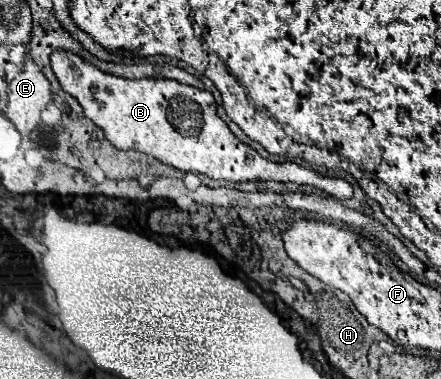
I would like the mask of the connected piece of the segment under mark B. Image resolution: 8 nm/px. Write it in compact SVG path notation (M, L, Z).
M56 50L50 56L50 66L60 88L78 100L84 116L102 128L106 140L118 150L136 150L178 170L204 174L214 180L276 180L308 184L338 200L352 198L352 186L342 178L320 176L312 168L304 168L296 162L270 162L254 148L242 144L216 114L216 102L208 90L184 86L168 78L118 78L100 72L76 54L64 50Z

